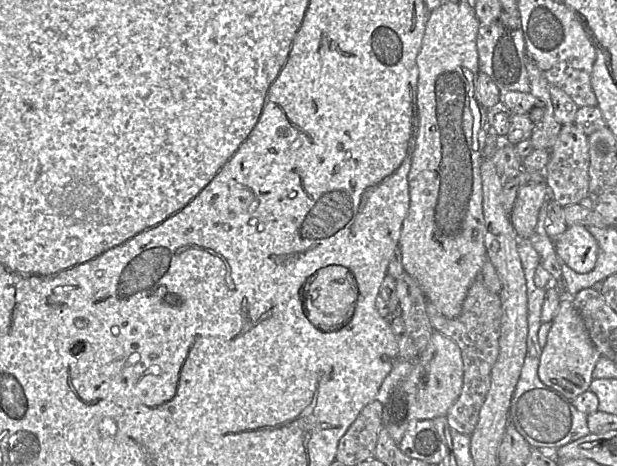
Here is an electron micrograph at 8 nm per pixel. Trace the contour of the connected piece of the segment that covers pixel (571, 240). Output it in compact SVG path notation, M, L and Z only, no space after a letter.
M568 226L564 233L552 240L559 260L575 272L588 273L595 267L599 247L586 227Z

